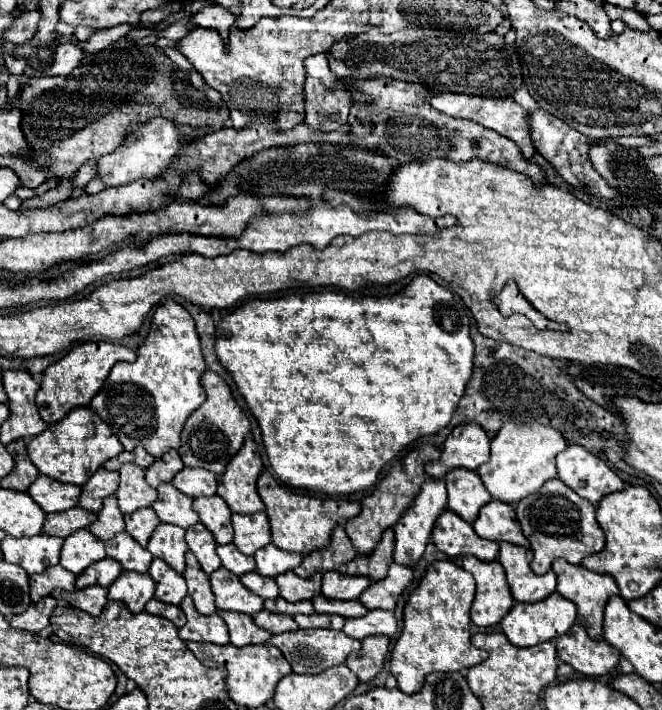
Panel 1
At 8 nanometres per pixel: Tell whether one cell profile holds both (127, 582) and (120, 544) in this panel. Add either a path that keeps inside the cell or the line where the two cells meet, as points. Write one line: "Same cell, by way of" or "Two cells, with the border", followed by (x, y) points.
Two cells, with the border (124, 570), (128, 572), (134, 571), (137, 573), (148, 572)

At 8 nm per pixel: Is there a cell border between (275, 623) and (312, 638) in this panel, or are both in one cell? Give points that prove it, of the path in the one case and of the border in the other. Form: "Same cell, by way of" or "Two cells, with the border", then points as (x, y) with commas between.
Two cells, with the border (272, 635), (286, 632), (295, 632), (297, 631), (297, 629), (300, 628)

